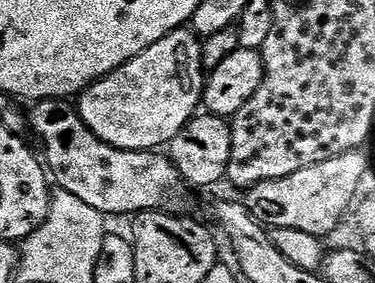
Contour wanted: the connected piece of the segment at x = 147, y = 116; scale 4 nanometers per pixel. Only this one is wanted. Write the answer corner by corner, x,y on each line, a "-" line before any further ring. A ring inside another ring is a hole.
181,28
174,32
170,32
166,36
162,36
162,40
158,40
158,44
150,44
150,48
146,48
146,52
134,56
134,60
130,60
126,64
119,66
113,74
108,74
104,78
99,78
94,85
89,86
78,98
80,115
85,124
90,128
90,132
94,132
94,136
98,136
106,144
110,144
114,148
122,148
123,150
159,151
161,148
167,147
174,140
174,136
178,136
178,132
182,132
182,128
186,123
196,117
204,100
206,66
204,70
204,50
200,45
202,45
201,39
197,37
191,29

